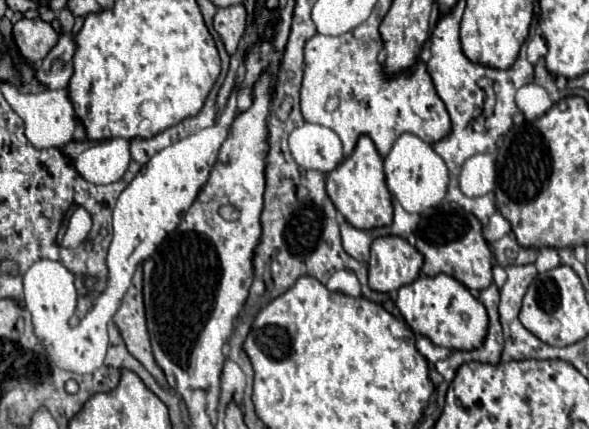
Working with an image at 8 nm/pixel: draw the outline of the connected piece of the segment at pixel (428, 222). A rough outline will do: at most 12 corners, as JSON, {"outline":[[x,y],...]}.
{"outline":[[463,208],[419,222],[427,276],[475,292],[493,282],[483,224]]}

